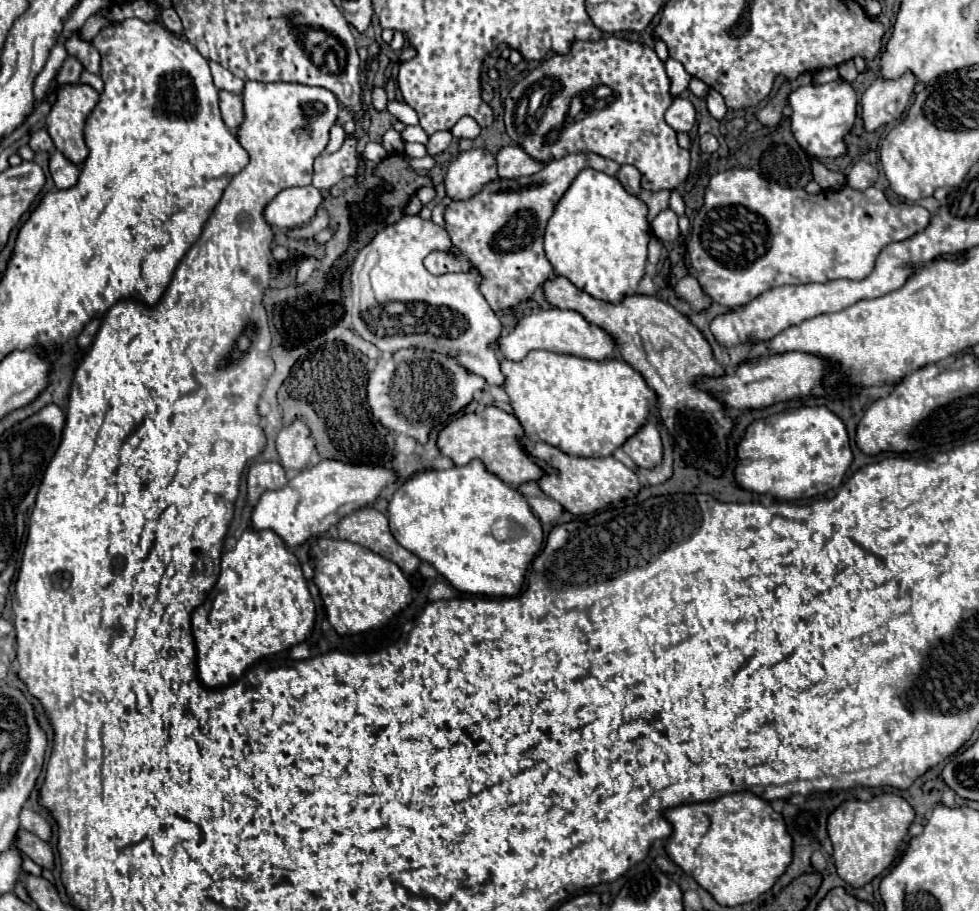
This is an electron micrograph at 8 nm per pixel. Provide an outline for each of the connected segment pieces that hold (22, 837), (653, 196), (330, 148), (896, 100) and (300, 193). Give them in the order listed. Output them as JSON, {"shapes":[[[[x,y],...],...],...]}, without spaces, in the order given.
{"shapes":[[[[19,830],[17,832],[17,840],[15,846],[21,848],[35,864],[39,864],[41,868],[53,870],[55,866],[55,858],[53,858],[53,850],[49,848],[49,844],[45,844],[43,840],[39,840],[35,834],[27,832],[27,830]]],[[[641,190],[639,198],[641,198],[641,200],[647,204],[647,208],[649,208],[649,222],[653,222],[653,218],[655,218],[661,210],[669,208],[669,196],[671,196],[669,190],[659,190],[659,192]]],[[[335,124],[333,128],[331,128],[331,140],[329,140],[329,144],[327,144],[327,152],[331,154],[331,152],[337,152],[341,146],[343,146],[343,142],[345,142],[345,132],[343,132],[343,128],[339,126],[339,124]]],[[[903,74],[895,80],[879,76],[861,98],[865,130],[873,132],[879,126],[897,120],[907,108],[915,82],[917,78],[913,74]]],[[[315,186],[281,190],[263,210],[265,222],[277,228],[295,228],[307,224],[317,206],[323,202],[323,194]]]]}

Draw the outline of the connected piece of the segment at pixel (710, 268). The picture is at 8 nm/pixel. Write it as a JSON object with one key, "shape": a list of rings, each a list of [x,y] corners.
{"shape":[[[731,168],[715,174],[705,190],[705,204],[695,216],[691,236],[685,246],[687,262],[691,266],[689,272],[693,276],[697,274],[703,290],[717,304],[739,308],[755,300],[759,294],[785,284],[829,282],[837,278],[863,280],[871,274],[881,248],[915,236],[929,226],[929,220],[931,212],[923,206],[893,206],[887,202],[885,194],[873,186],[863,192],[843,186],[839,190],[809,194],[801,188],[785,188],[777,182],[769,182],[755,170]]]}

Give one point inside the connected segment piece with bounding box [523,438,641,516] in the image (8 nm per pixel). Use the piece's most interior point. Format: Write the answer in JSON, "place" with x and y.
{"place":[581,485]}

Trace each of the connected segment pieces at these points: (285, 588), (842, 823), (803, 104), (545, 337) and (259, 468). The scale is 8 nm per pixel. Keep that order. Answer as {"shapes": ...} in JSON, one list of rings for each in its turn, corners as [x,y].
{"shapes":[[[[247,528],[237,540],[235,550],[225,552],[221,560],[221,574],[207,600],[193,612],[193,638],[197,648],[197,678],[207,688],[231,686],[257,660],[289,650],[311,636],[315,624],[315,604],[303,578],[299,560],[271,530],[253,532]]],[[[881,794],[871,802],[843,802],[827,822],[827,832],[833,842],[833,860],[839,868],[839,876],[853,888],[863,888],[867,882],[877,878],[897,858],[913,818],[915,810],[907,800],[895,794]]],[[[833,80],[823,86],[801,86],[789,96],[793,108],[791,130],[797,142],[815,158],[839,158],[847,152],[845,136],[855,124],[857,118],[857,94],[853,86],[845,80]]],[[[549,308],[549,310],[525,314],[509,334],[499,336],[495,340],[495,348],[501,358],[511,360],[511,362],[519,362],[531,350],[541,350],[541,348],[549,352],[557,352],[557,354],[573,354],[573,356],[591,358],[591,360],[611,358],[617,352],[615,342],[605,330],[601,330],[595,324],[589,324],[579,312],[561,310],[561,308]]],[[[255,462],[247,472],[249,504],[255,506],[259,496],[267,490],[279,490],[287,484],[285,470],[279,462]]]]}

